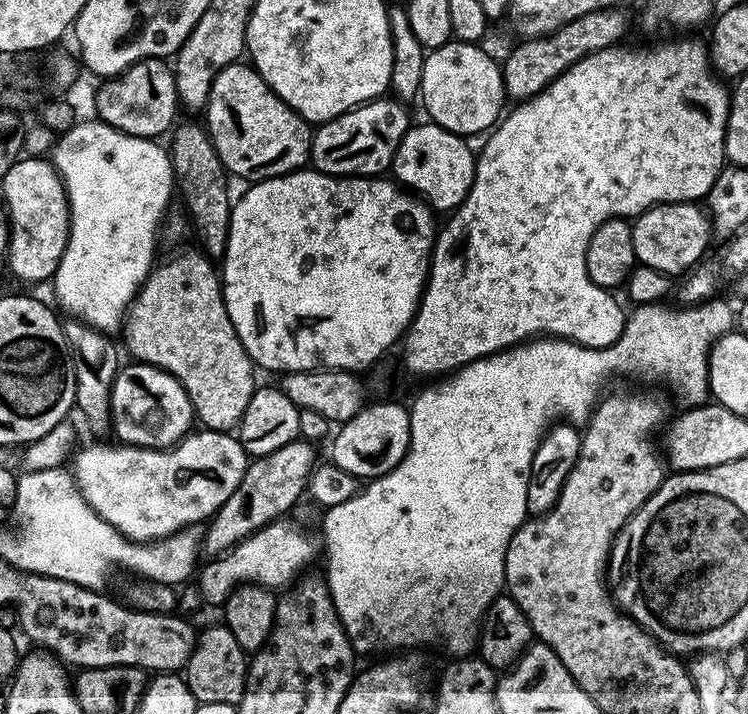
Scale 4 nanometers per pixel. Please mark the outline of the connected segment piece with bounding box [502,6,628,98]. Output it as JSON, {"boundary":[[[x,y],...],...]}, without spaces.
{"boundary":[[[622,8],[594,10],[590,14],[582,14],[582,18],[574,18],[574,22],[566,22],[566,26],[548,36],[521,39],[520,45],[502,60],[505,93],[515,98],[536,96],[551,80],[556,80],[571,64],[577,64],[584,56],[619,45],[623,41],[620,39],[628,32],[628,16]]]}

